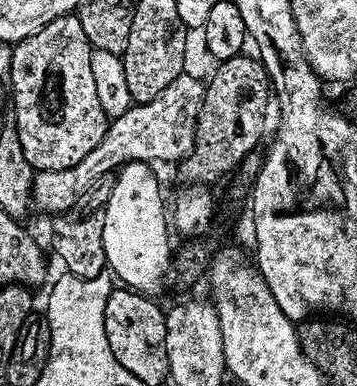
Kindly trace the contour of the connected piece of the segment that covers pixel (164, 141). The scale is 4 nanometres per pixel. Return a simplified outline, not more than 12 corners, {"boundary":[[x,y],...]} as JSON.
{"boundary":[[181,75],[113,117],[68,170],[35,171],[33,207],[66,214],[133,160],[180,162],[203,81]]}

